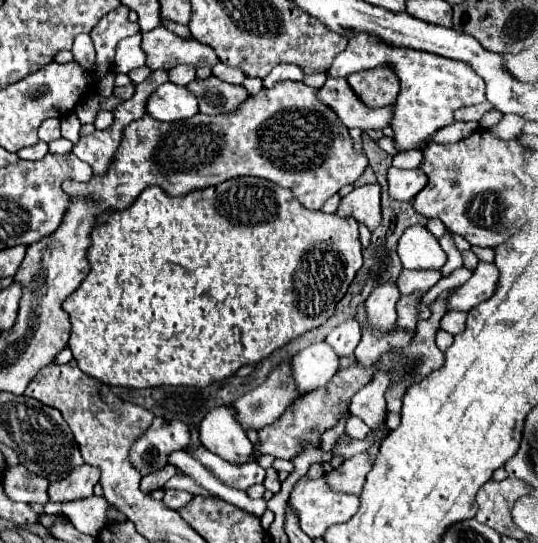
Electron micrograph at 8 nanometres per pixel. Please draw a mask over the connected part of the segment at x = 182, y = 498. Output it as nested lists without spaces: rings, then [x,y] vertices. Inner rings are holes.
[[[165,491],[163,503],[165,503],[165,507],[169,507],[169,509],[177,509],[177,507],[187,505],[191,499],[193,499],[193,495],[187,493],[187,491]]]

